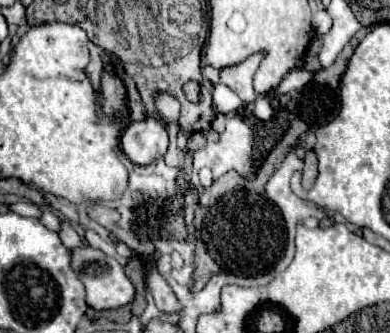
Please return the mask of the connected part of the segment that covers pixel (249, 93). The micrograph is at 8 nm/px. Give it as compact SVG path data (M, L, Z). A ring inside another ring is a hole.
M257 52L257 54L249 56L245 62L237 64L237 66L223 68L221 70L221 84L229 86L241 100L253 102L257 98L257 94L253 90L253 74L259 68L263 58L265 58L265 54Z

